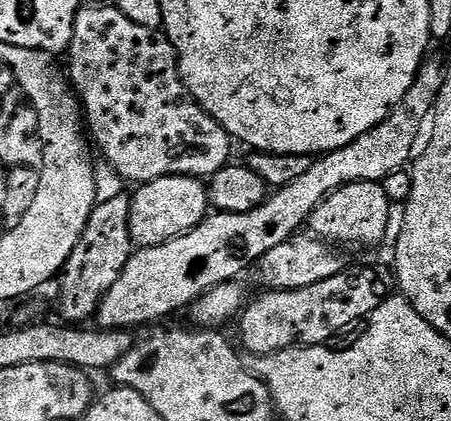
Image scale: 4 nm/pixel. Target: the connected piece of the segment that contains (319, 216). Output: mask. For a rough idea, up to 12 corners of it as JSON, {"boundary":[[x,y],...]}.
{"boundary":[[380,182],[331,192],[308,233],[341,246],[377,246],[391,203]]}

